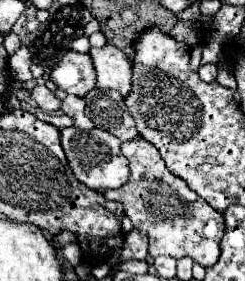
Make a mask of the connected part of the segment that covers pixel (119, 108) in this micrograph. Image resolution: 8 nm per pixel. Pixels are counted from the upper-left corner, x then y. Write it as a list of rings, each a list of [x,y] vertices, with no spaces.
[[[93,88],[87,96],[85,96],[87,108],[85,112],[89,114],[89,118],[93,120],[93,124],[97,128],[103,128],[111,134],[115,134],[121,142],[125,140],[133,140],[135,136],[139,136],[135,122],[131,118],[131,114],[127,112],[125,100],[113,92],[113,90],[99,90]]]

